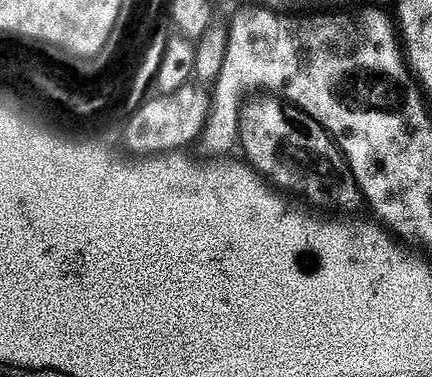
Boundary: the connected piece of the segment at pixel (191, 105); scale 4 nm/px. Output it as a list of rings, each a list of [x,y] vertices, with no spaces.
[[[199,81],[186,82],[172,95],[160,95],[157,102],[150,104],[130,128],[130,145],[135,151],[147,156],[165,155],[179,151],[188,145],[195,133],[205,129],[207,117],[212,113],[212,96],[209,89]]]

